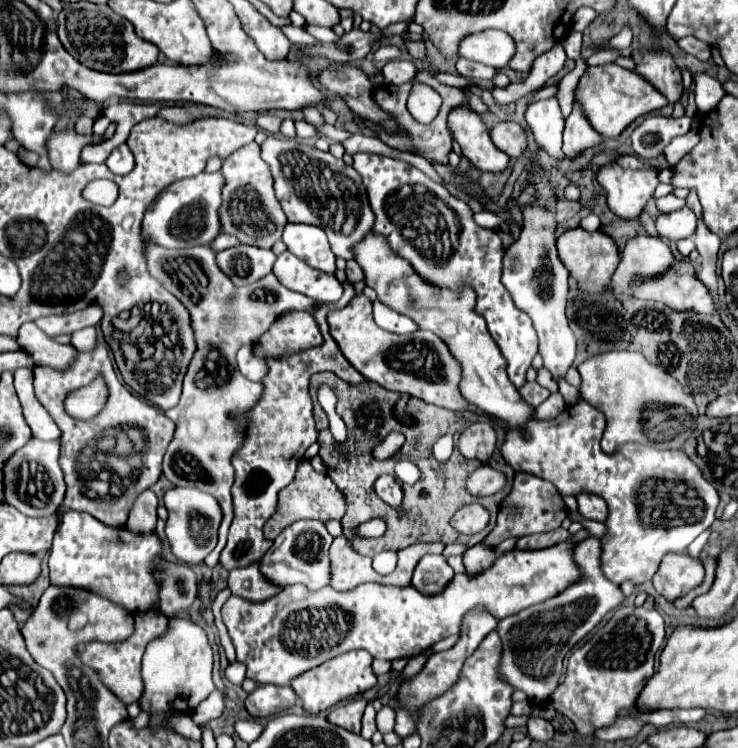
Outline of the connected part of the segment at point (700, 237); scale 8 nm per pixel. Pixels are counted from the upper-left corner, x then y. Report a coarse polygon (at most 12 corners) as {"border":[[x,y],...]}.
{"border":[[700,221],[694,243],[700,253],[698,279],[708,287],[716,309],[720,239]]}

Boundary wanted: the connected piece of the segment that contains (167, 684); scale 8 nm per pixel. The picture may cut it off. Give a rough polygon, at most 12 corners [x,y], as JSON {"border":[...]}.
{"border":[[190,619],[146,647],[140,707],[150,727],[216,689],[212,647]]}

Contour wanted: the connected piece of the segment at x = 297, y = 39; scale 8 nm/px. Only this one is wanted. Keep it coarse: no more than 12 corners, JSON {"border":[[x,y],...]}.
{"border":[[293,24],[281,30],[291,43],[314,45],[313,36]]}

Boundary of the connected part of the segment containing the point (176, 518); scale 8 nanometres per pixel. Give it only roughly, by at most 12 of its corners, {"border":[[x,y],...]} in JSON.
{"border":[[166,491],[166,539],[176,559],[202,563],[222,509],[204,491]]}

